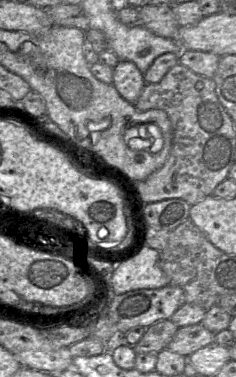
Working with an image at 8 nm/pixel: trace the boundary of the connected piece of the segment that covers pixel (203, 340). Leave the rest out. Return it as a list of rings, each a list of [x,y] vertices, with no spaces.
[[[201,323],[179,327],[167,349],[188,357],[197,350],[213,343],[214,335]]]

